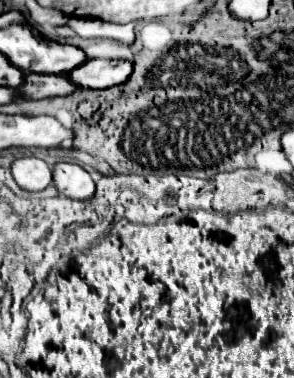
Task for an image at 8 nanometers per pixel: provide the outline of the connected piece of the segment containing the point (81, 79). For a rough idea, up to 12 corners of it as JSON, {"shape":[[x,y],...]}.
{"shape":[[86,60],[66,76],[78,88],[122,84],[132,62]]}

